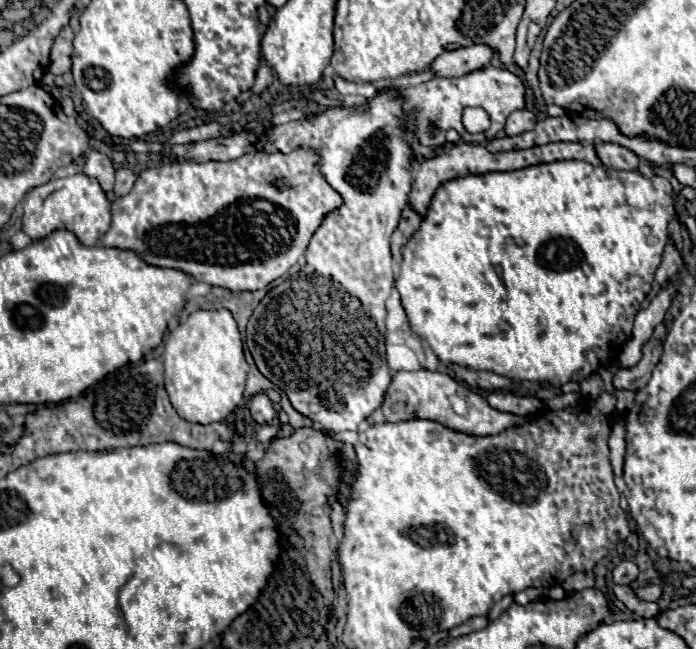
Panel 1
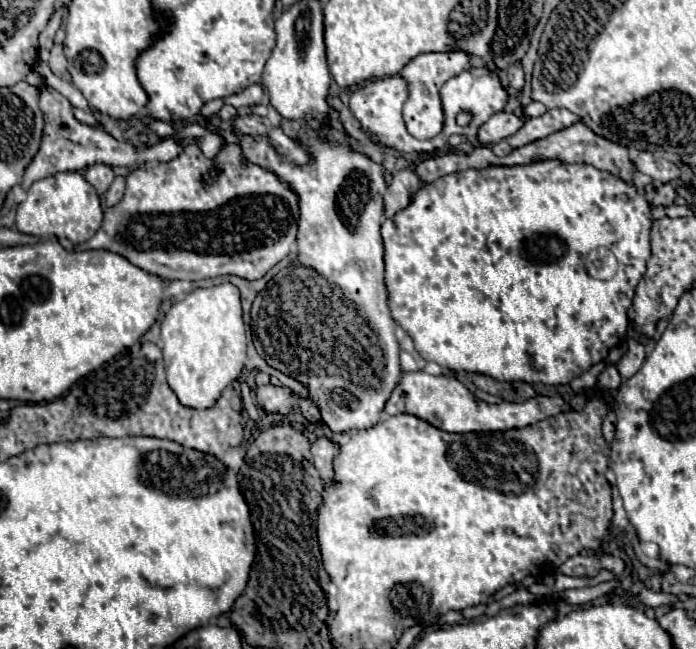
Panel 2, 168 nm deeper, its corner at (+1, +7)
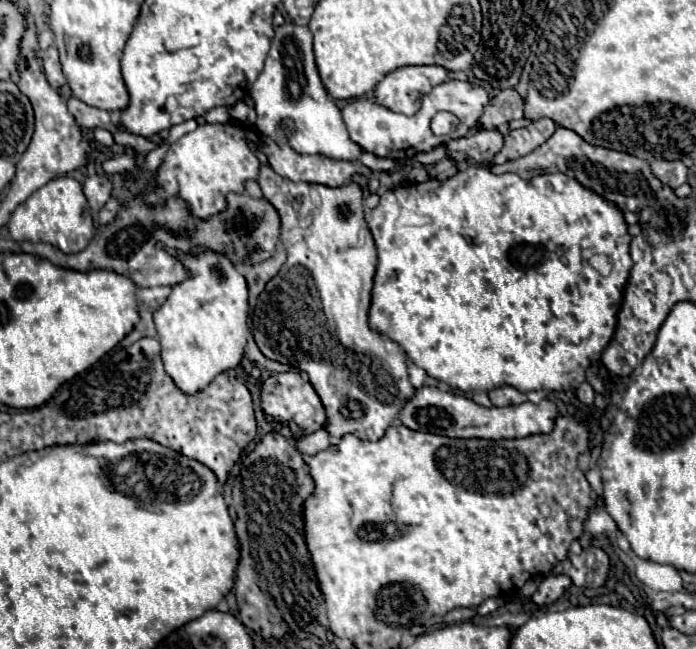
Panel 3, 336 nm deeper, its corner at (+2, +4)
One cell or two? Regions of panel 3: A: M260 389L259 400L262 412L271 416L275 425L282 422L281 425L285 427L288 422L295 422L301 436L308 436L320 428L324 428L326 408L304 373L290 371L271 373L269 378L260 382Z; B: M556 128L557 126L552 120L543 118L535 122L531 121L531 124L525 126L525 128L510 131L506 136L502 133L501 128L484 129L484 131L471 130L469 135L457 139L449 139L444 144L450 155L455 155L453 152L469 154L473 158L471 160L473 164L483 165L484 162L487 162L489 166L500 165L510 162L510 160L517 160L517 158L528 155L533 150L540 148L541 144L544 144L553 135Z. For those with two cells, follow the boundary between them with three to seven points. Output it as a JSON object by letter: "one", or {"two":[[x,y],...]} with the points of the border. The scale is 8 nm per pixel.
{"A":"one","B":{"two":[[504,136],[503,145],[492,158],[492,164]]}}

